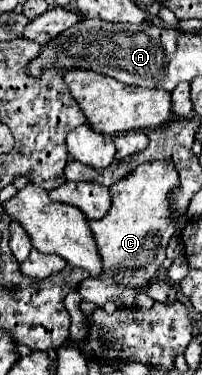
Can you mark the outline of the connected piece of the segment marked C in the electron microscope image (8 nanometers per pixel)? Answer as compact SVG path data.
M167 161L141 163L131 175L111 187L111 209L99 221L89 221L89 229L95 237L99 257L103 261L103 271L97 277L87 277L79 283L77 291L85 301L95 305L105 305L107 301L119 303L125 291L119 281L125 281L125 275L119 275L121 269L137 269L137 287L141 289L151 281L165 259L165 247L175 235L173 213L169 207L169 191L179 185L177 171Z

